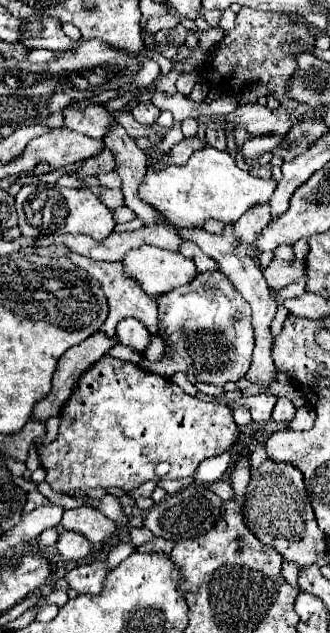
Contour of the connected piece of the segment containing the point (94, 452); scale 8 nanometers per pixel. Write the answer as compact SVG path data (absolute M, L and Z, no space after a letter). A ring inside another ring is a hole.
M100 358L80 380L78 384L74 384L74 390L72 390L72 396L68 398L68 402L64 404L62 408L62 422L60 422L60 432L58 432L58 438L50 444L44 444L44 446L38 446L38 456L40 456L40 464L42 468L46 470L46 482L50 484L50 488L54 492L70 492L70 490L84 490L84 488L120 488L124 492L130 492L130 490L136 490L140 484L148 482L148 480L178 480L178 478L186 478L186 476L194 476L198 464L206 458L212 458L212 456L218 456L226 450L230 450L236 440L240 436L240 430L236 426L236 422L232 420L232 410L226 408L224 404L220 402L204 402L196 396L188 396L182 388L178 388L172 380L168 378L162 378L162 376L156 376L156 374L150 374L142 368L138 368L136 364L132 362L122 362L122 360L114 360L114 358ZM160 462L168 462L170 464L170 472L164 474L164 476L158 476L156 474L156 466Z

